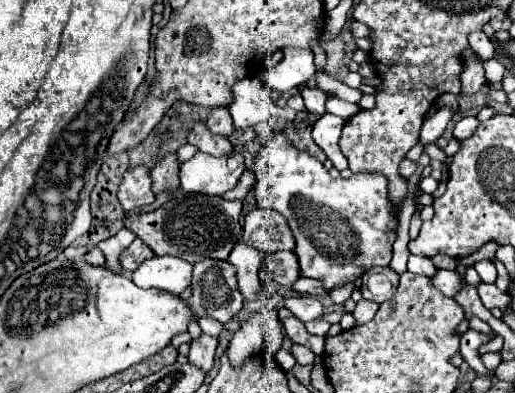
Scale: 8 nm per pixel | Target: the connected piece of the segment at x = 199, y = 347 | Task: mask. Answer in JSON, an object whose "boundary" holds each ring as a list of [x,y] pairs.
{"boundary":[[[201,333],[199,339],[191,341],[191,351],[189,351],[189,361],[201,365],[201,369],[209,371],[213,367],[213,357],[217,349],[217,339],[211,335]]]}

